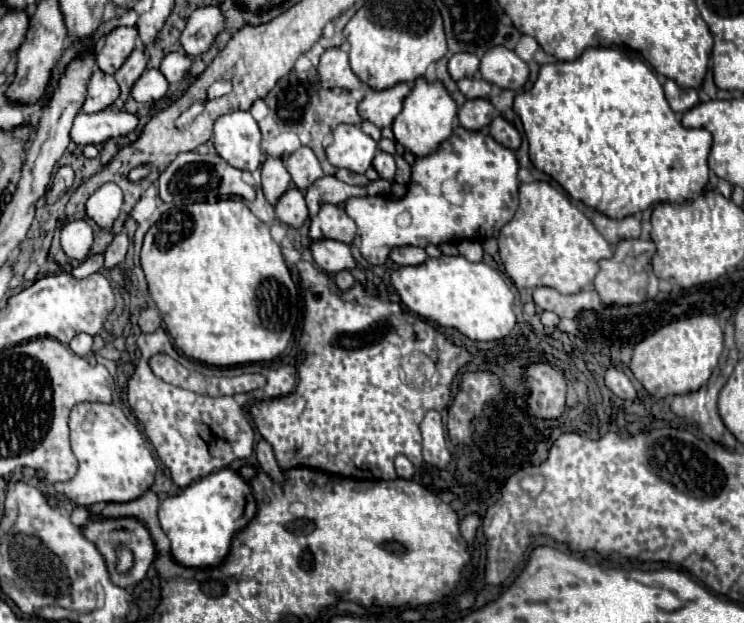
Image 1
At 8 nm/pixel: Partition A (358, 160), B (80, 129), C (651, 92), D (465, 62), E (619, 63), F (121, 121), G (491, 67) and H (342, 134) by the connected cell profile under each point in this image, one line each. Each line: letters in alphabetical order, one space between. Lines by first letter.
A H
B F
C E
D
G

